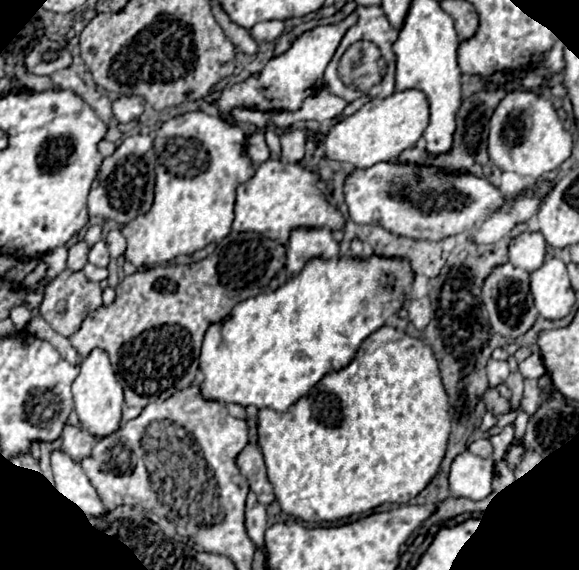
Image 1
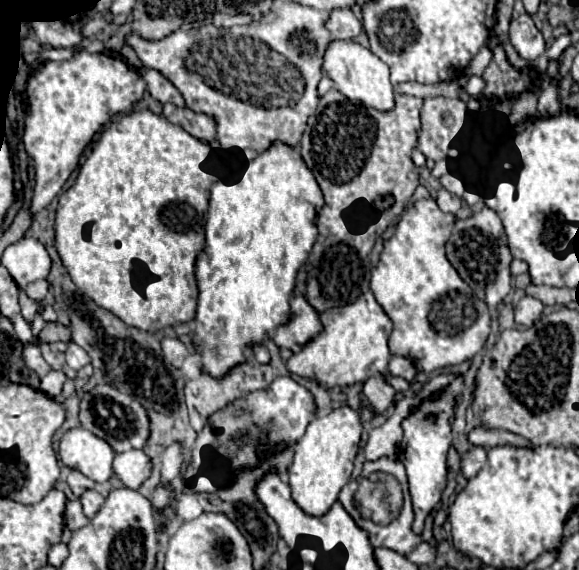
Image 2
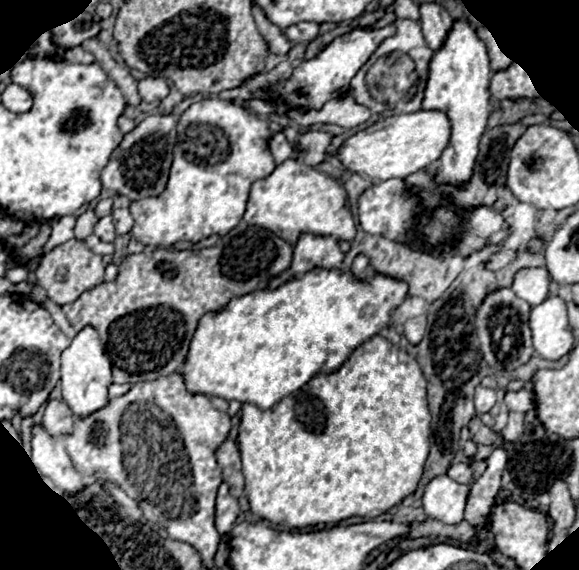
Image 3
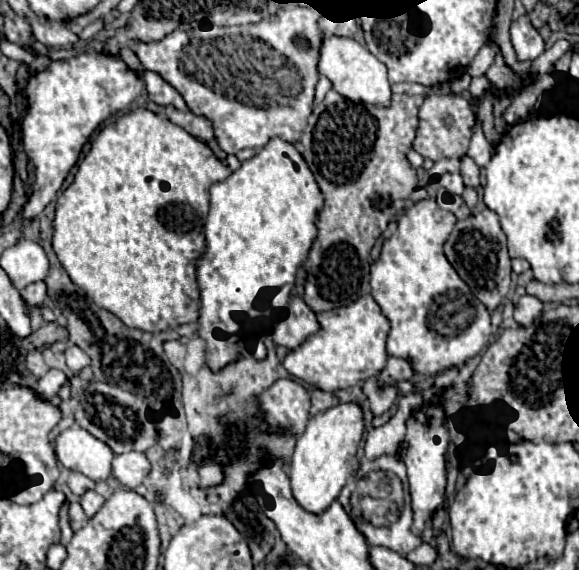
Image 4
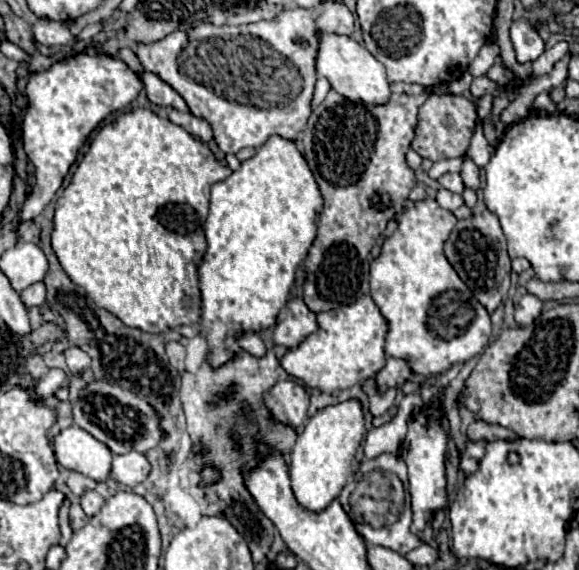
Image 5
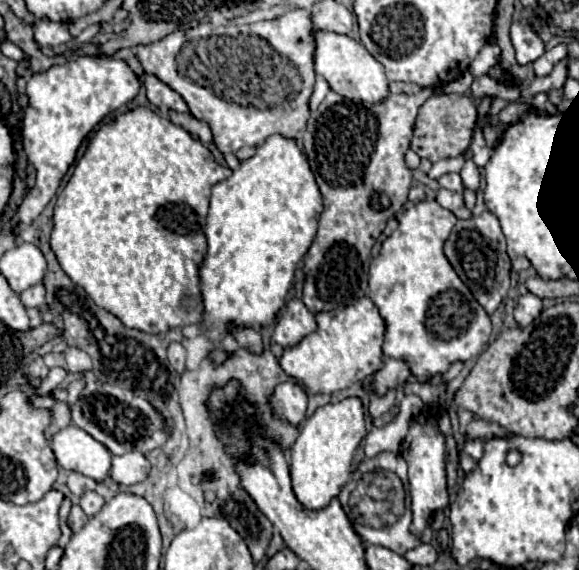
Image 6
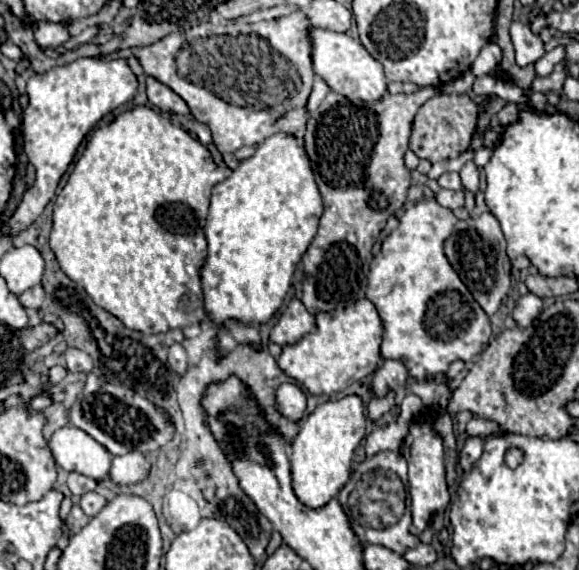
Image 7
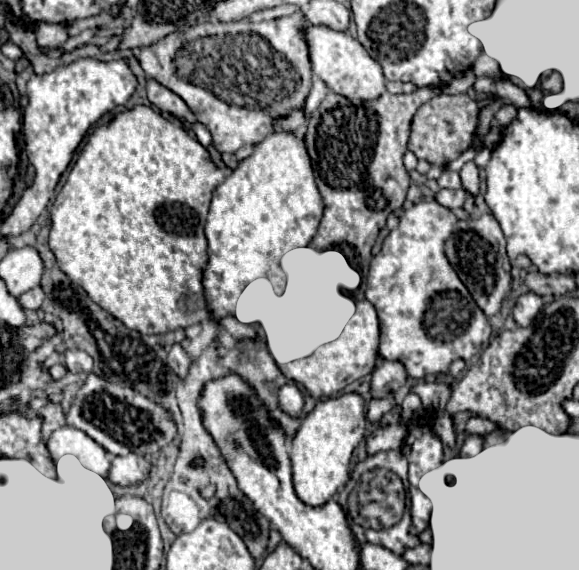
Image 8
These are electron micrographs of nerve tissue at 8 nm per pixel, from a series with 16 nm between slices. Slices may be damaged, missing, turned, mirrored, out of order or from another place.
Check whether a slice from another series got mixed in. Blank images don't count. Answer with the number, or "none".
none

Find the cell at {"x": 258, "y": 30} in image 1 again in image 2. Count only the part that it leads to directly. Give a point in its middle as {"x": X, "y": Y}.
{"x": 472, "y": 464}

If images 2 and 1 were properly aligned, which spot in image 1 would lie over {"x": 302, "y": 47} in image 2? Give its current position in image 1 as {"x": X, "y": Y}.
{"x": 124, "y": 456}

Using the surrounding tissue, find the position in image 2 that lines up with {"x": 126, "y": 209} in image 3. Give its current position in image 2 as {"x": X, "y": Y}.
{"x": 454, "y": 211}

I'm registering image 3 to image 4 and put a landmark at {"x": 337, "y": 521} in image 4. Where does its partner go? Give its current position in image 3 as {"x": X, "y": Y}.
{"x": 437, "y": 95}

